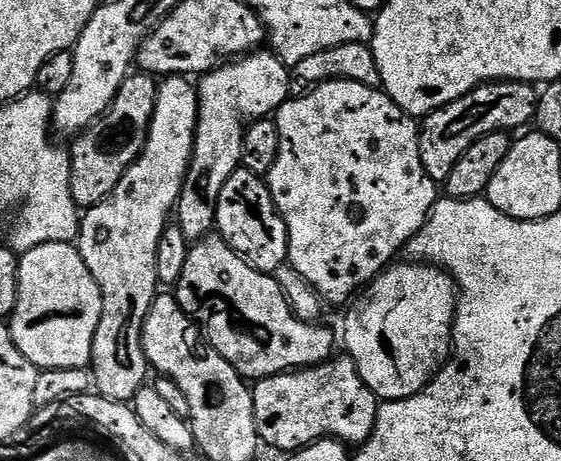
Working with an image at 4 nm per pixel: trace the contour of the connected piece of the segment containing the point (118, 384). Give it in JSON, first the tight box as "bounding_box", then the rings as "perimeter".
{"bounding_box":[78,77,198,401],"perimeter":[[[165,77],[157,85],[154,118],[150,122],[150,130],[142,154],[134,162],[134,166],[130,166],[130,170],[122,174],[122,182],[114,186],[112,193],[101,204],[95,204],[94,207],[87,209],[80,222],[78,237],[80,257],[82,262],[86,262],[102,294],[102,314],[98,322],[98,330],[94,334],[90,375],[99,395],[108,396],[112,400],[132,401],[137,392],[145,387],[147,380],[144,379],[147,378],[148,372],[150,373],[150,365],[142,346],[142,330],[148,309],[152,307],[152,301],[158,292],[156,278],[158,242],[162,238],[164,229],[169,227],[176,201],[180,199],[180,191],[194,150],[197,107],[198,90],[187,77]]]}

